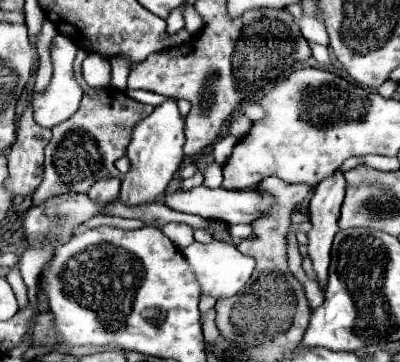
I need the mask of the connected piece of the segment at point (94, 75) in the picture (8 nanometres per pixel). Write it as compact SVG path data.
M89 53L89 57L82 63L82 75L87 85L93 88L109 87L111 83L111 65L109 59L103 55Z

